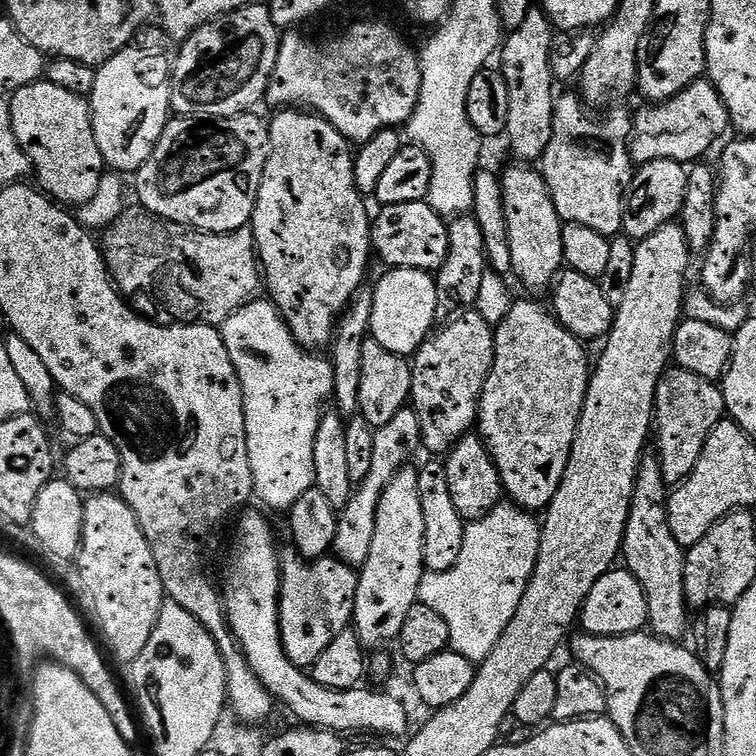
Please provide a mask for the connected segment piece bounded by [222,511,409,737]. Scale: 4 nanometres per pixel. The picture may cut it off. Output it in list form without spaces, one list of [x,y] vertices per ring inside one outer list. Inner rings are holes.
[[[248,512],[235,521],[236,541],[232,544],[232,557],[228,560],[228,573],[222,583],[222,595],[224,597],[224,613],[228,615],[228,625],[232,627],[240,648],[246,654],[254,674],[264,686],[266,686],[273,699],[285,704],[299,723],[313,728],[325,728],[327,732],[377,732],[380,736],[404,736],[408,732],[408,712],[400,700],[395,700],[388,692],[371,692],[367,686],[351,688],[343,692],[322,686],[312,680],[311,675],[305,669],[294,666],[282,646],[282,634],[280,633],[280,573],[282,571],[282,556],[276,553],[276,536],[272,533],[272,524],[263,516],[265,513]]]

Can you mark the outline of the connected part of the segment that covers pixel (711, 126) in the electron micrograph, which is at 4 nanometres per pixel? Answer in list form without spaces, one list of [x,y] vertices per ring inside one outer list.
[[[701,78],[688,87],[684,92],[679,92],[674,98],[663,102],[652,102],[634,116],[634,127],[630,141],[632,159],[637,165],[649,164],[655,160],[677,160],[679,164],[688,166],[699,161],[712,148],[712,143],[723,134],[729,131],[730,121],[728,111],[718,90],[707,78]]]

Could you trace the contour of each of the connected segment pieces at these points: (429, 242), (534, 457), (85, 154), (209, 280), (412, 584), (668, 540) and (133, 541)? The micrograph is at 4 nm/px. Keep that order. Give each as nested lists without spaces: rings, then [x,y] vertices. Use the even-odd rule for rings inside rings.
[[[419,200],[418,202],[398,202],[397,204],[386,204],[379,209],[380,213],[375,213],[374,219],[371,221],[372,225],[372,247],[375,255],[380,255],[380,260],[384,263],[384,266],[388,268],[413,268],[414,270],[422,270],[423,272],[431,272],[433,274],[440,271],[442,262],[446,262],[446,254],[450,250],[450,238],[448,237],[448,225],[445,217],[439,216],[439,214],[430,207],[427,202]]]
[[[517,299],[510,314],[495,325],[494,366],[480,395],[478,417],[479,435],[498,466],[507,499],[533,514],[547,509],[554,494],[558,494],[558,486],[570,462],[590,379],[590,360],[588,364],[585,345],[570,334],[570,330],[566,330],[545,305],[544,308],[532,300]]]
[[[37,82],[12,93],[10,111],[14,138],[18,146],[28,155],[28,161],[32,164],[32,172],[40,179],[39,187],[61,206],[89,204],[98,194],[98,186],[106,174],[102,150],[98,150],[98,142],[94,142],[92,109],[89,101],[84,96],[70,94],[70,90],[62,90],[62,86]]]
[[[139,206],[125,207],[124,213],[117,218],[102,232],[102,251],[104,254],[104,261],[108,267],[108,273],[112,275],[112,283],[120,290],[120,295],[140,313],[141,316],[149,318],[160,318],[165,312],[172,322],[179,322],[182,324],[211,324],[219,326],[223,324],[226,318],[230,318],[230,314],[237,312],[244,304],[250,303],[257,299],[262,292],[262,269],[260,266],[260,257],[256,254],[256,243],[254,242],[254,234],[251,227],[240,228],[238,231],[231,234],[221,234],[219,232],[198,232],[195,228],[187,228],[185,224],[175,224],[169,220],[164,220],[161,216],[156,216],[152,212],[147,212],[145,208]]]
[[[415,467],[403,468],[386,486],[382,502],[378,504],[378,522],[374,524],[374,542],[370,542],[370,558],[366,558],[364,567],[359,569],[358,594],[354,613],[354,631],[364,643],[365,649],[380,650],[391,642],[399,641],[400,631],[406,623],[406,614],[410,606],[418,603],[420,583],[426,571],[424,566],[424,535],[426,522],[422,518],[422,497],[418,495],[418,471]]]
[[[645,451],[640,459],[630,502],[630,514],[624,531],[622,560],[629,572],[642,582],[648,606],[648,628],[661,640],[683,641],[690,632],[690,609],[686,598],[686,549],[674,538],[668,521],[670,485],[662,478],[660,458],[655,451]]]
[[[92,494],[85,499],[79,564],[80,580],[88,587],[88,596],[96,607],[96,620],[100,623],[100,628],[104,631],[113,654],[125,662],[136,660],[138,654],[146,650],[146,642],[150,642],[150,634],[154,634],[158,614],[166,597],[162,578],[158,574],[158,566],[154,563],[154,554],[150,554],[150,542],[146,542],[146,534],[142,534],[142,526],[123,496]]]

